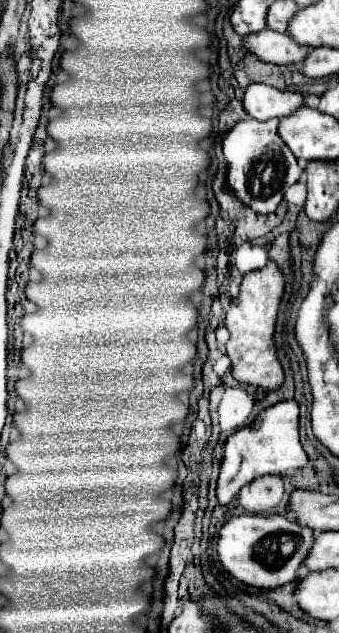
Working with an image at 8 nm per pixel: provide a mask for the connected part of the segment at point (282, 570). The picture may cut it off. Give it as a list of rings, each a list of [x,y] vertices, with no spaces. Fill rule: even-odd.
[[[238,515],[232,517],[220,531],[218,557],[224,569],[246,585],[262,589],[280,587],[296,579],[296,573],[302,567],[302,561],[306,561],[306,553],[310,551],[314,537],[314,529],[306,529],[304,525],[298,525],[298,521],[288,519],[286,515]],[[268,537],[272,539],[272,547],[266,557],[260,557],[256,553],[256,547]]]

